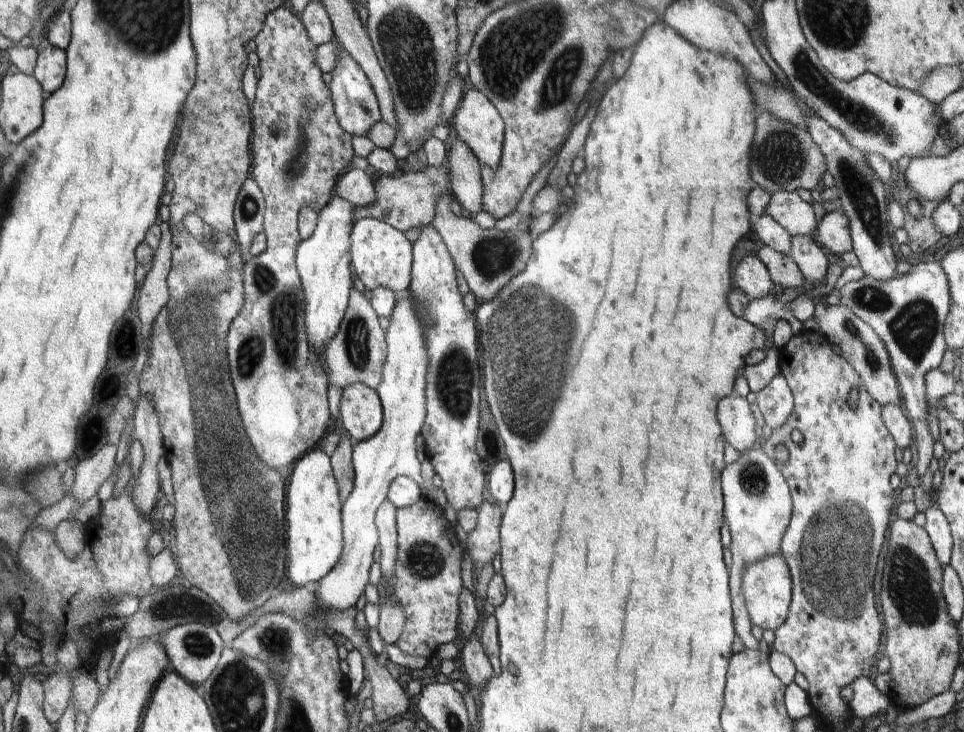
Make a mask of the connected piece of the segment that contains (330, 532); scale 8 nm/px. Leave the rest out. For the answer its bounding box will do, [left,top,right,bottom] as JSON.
[286,447,343,588]

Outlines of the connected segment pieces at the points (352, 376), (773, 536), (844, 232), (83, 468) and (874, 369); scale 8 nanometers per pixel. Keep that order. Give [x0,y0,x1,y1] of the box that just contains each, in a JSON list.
[[322,287,387,390],[722,448,793,650],[813,211,853,257],[67,445,117,504],[813,300,901,406]]

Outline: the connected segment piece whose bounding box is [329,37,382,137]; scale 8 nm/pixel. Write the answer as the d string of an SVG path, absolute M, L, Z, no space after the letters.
M335 37L332 41L336 44L336 49L342 52L342 54L338 55L338 62L336 62L336 66L334 66L334 70L330 74L332 76L332 82L330 82L329 90L331 92L335 115L340 126L350 136L367 137L368 132L372 130L372 126L382 121L378 99L362 68L354 62L352 56L342 48L342 45L338 44Z

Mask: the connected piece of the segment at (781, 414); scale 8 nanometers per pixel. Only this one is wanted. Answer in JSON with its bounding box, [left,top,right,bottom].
[756,373,794,430]

